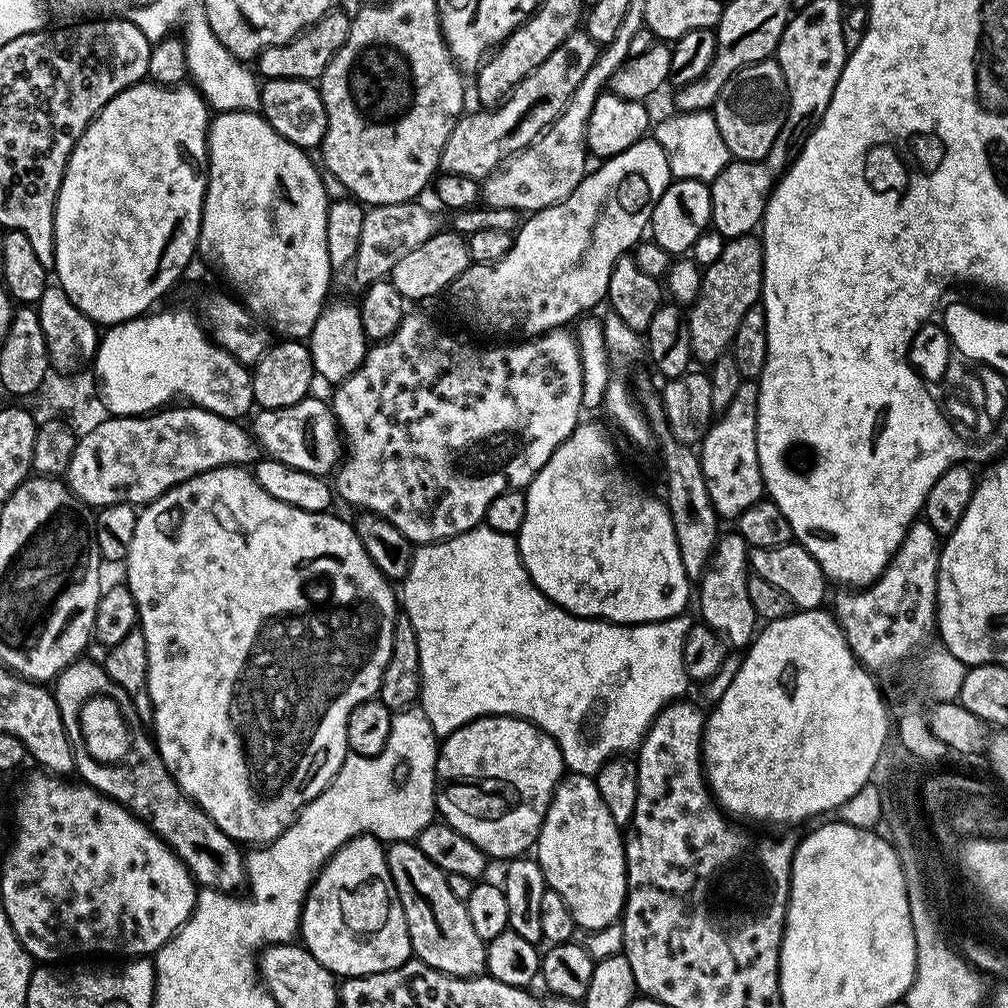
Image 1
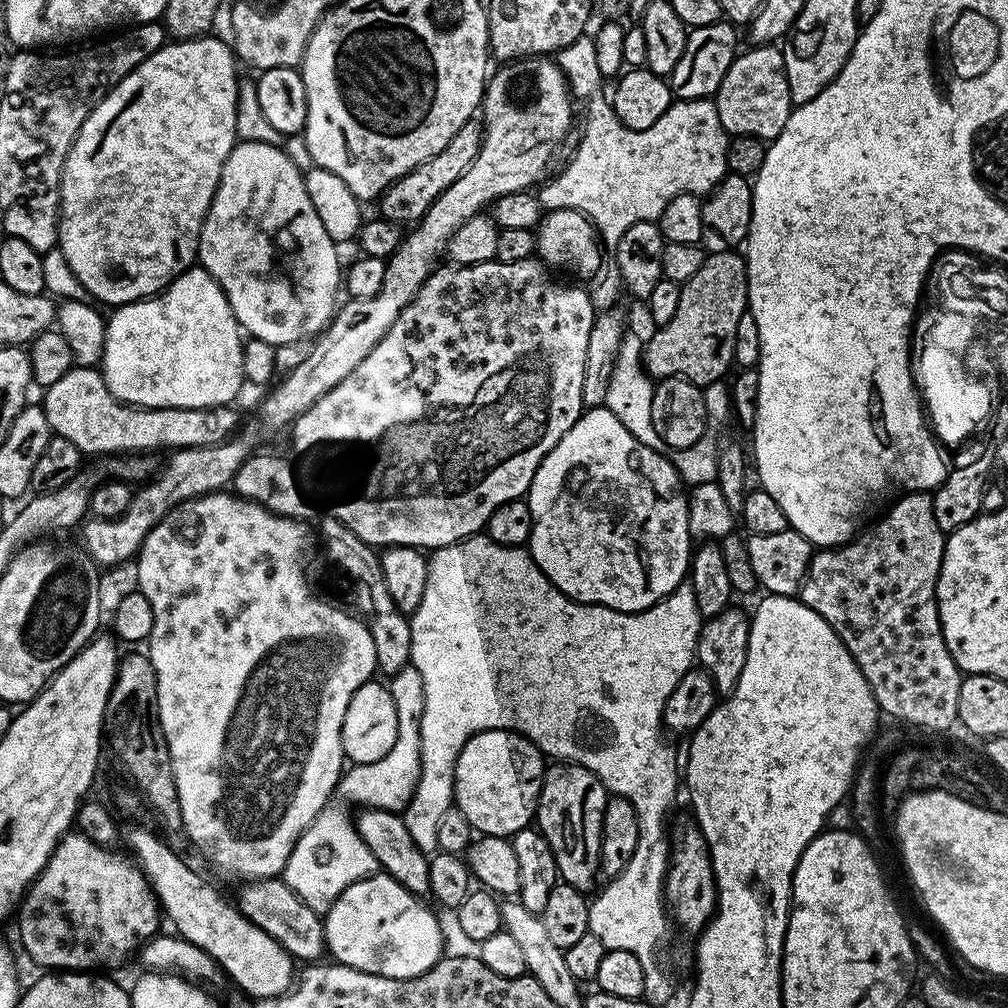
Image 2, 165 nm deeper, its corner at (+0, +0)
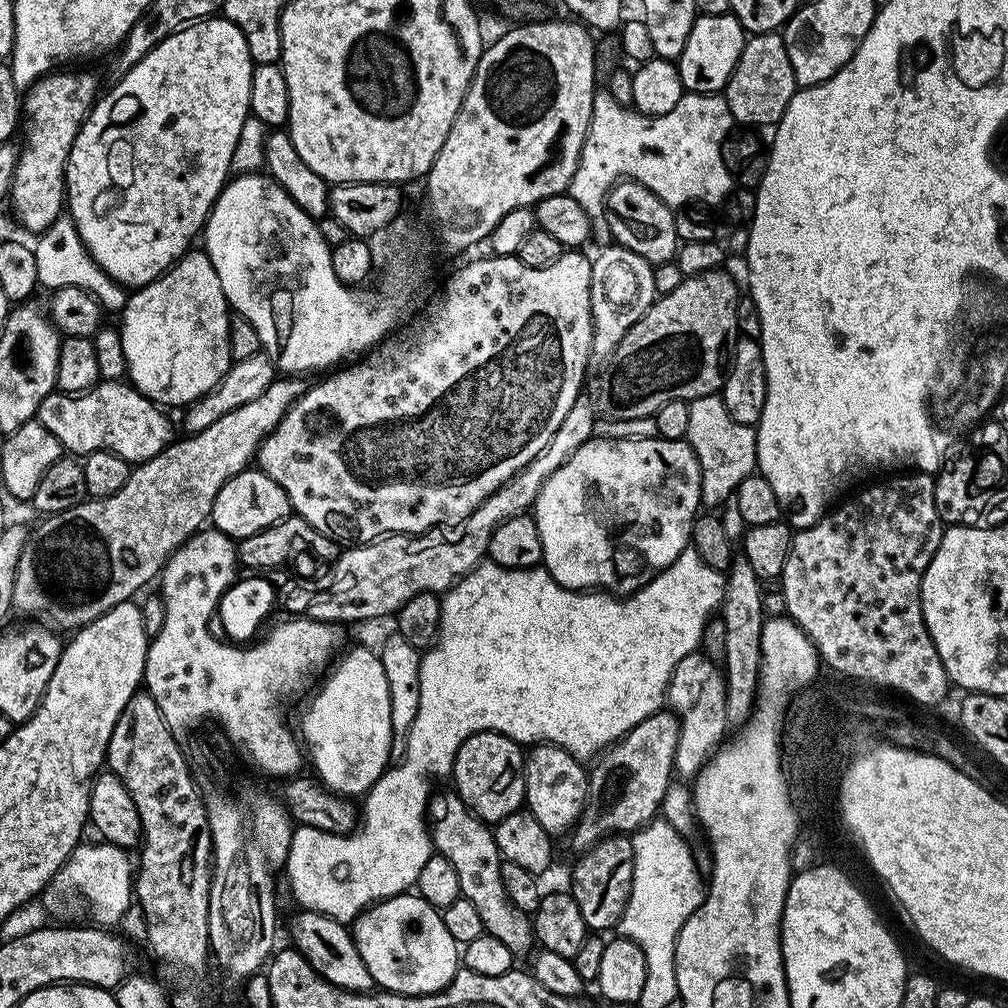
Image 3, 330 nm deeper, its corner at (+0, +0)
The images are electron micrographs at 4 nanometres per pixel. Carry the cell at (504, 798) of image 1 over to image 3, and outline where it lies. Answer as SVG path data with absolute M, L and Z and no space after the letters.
M479 732L458 750L451 779L456 780L455 791L461 800L480 817L494 826L506 814L521 811L524 804L524 761L521 745L497 732Z

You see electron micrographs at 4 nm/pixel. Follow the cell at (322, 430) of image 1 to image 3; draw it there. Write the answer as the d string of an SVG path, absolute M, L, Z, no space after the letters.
M106 380L95 384L89 392L65 394L53 390L41 402L38 419L58 438L61 449L77 457L87 458L91 452L113 452L135 466L154 458L172 443L172 424L164 412L167 411L161 405L143 396L131 383Z

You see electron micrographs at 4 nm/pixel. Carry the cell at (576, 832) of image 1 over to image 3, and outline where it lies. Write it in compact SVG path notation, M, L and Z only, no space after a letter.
M538 744L529 747L524 761L524 804L527 811L542 822L550 834L567 833L575 828L584 809L588 793L588 773L585 765L557 744Z

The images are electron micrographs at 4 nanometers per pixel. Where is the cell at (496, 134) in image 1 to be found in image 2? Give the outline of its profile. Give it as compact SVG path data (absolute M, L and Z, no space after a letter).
M479 123L464 124L462 130L458 130L458 134L454 134L454 138L450 138L450 142L446 142L446 146L442 150L438 150L438 154L434 154L434 158L422 162L385 190L384 195L378 200L379 215L383 219L392 220L401 226L419 222L428 213L430 206L434 206L436 199L446 190L450 190L450 186L454 182L458 182L458 178L462 178L462 174L468 169L470 162L474 162L480 149L481 135L482 128Z

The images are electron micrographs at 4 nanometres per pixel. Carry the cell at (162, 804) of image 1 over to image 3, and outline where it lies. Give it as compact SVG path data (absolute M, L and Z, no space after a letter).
M300 910L297 913L292 920L291 943L297 952L303 954L306 962L310 962L312 969L335 988L361 994L373 991L372 975L370 970L366 970L366 962L362 962L362 954L358 954L349 925L317 912Z

